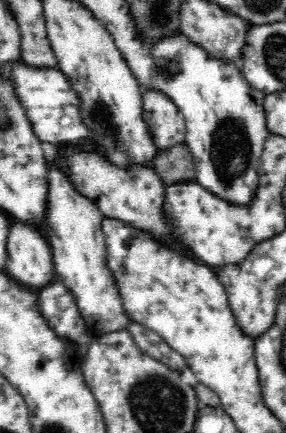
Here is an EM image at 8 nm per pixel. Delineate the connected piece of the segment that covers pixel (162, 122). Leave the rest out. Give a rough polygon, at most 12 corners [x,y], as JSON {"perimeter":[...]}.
{"perimeter":[[151,88],[145,121],[159,149],[183,144],[186,123],[177,105]]}

